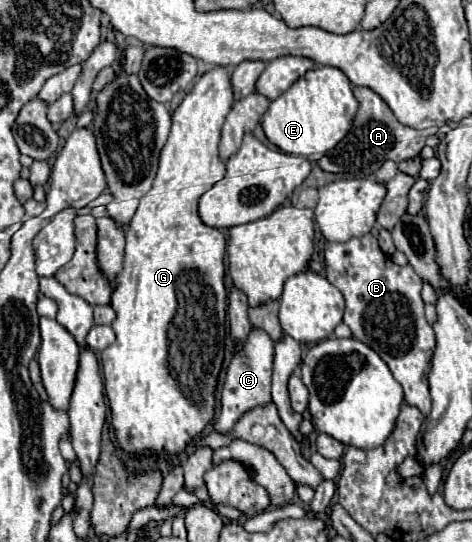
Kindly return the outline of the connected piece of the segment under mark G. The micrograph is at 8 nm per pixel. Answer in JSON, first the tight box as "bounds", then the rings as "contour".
{"bounds":[102,67,234,459],"contour":[[[212,67],[202,73],[182,103],[172,111],[172,129],[164,149],[152,189],[140,199],[140,207],[126,229],[124,269],[112,291],[116,321],[112,329],[116,341],[102,351],[104,389],[112,407],[112,425],[120,447],[128,453],[148,451],[170,459],[184,451],[188,441],[202,433],[214,417],[214,389],[224,359],[224,235],[202,223],[198,199],[226,173],[226,163],[218,155],[220,129],[234,105],[230,73],[226,67]]]}

